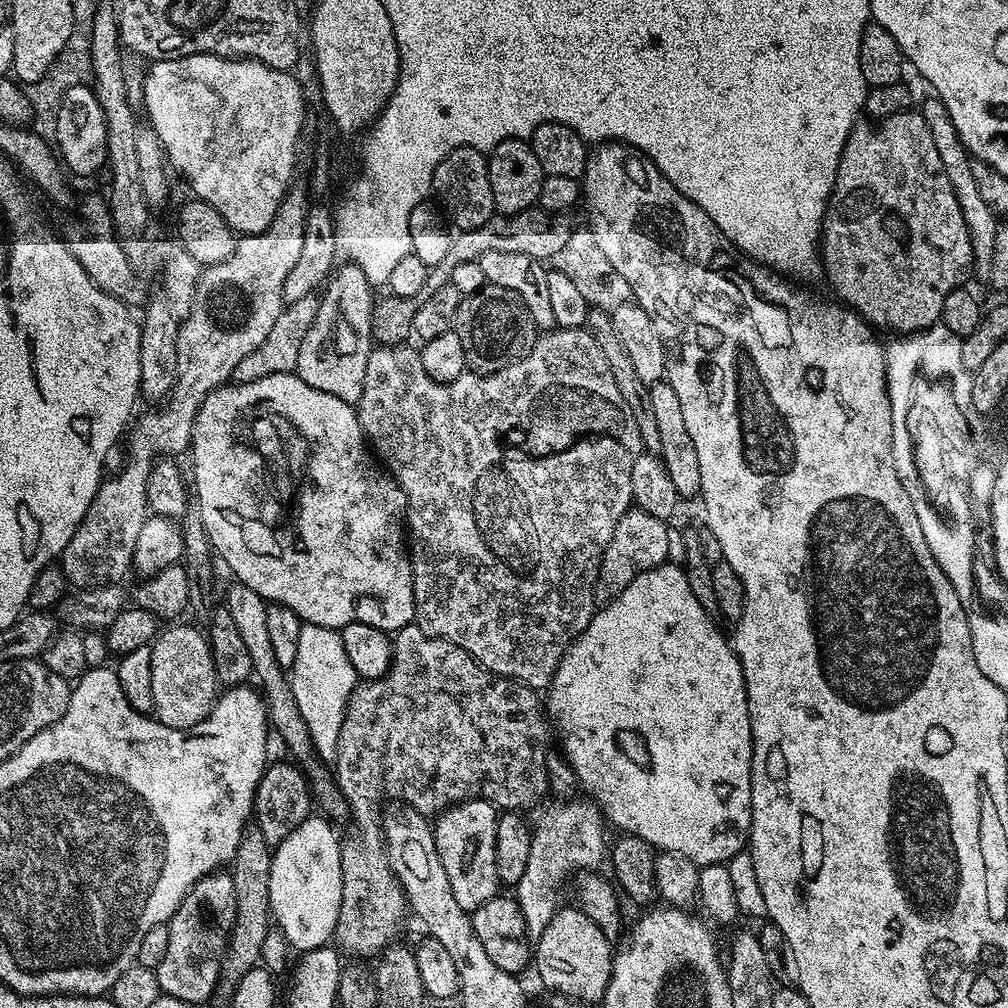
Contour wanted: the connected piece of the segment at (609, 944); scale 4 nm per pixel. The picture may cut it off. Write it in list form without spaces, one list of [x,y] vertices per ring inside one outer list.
[[[561,907],[550,918],[550,926],[542,930],[542,934],[534,944],[534,966],[542,976],[545,989],[561,996],[568,996],[572,1000],[583,1000],[585,1005],[599,1005],[606,994],[606,986],[612,977],[612,957],[614,955],[613,941],[593,920],[579,907]]]

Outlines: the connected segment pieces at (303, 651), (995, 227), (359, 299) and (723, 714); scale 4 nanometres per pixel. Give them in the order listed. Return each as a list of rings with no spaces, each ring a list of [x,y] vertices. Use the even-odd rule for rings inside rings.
[[[301,623],[298,654],[290,669],[290,676],[294,700],[298,702],[301,718],[308,723],[315,751],[328,758],[335,757],[344,711],[358,683],[354,666],[350,666],[350,658],[346,658],[339,631],[317,624]]]
[[[928,94],[924,105],[918,108],[920,116],[930,126],[930,138],[934,138],[934,146],[938,149],[938,158],[942,158],[942,166],[946,166],[946,178],[950,178],[950,186],[954,186],[954,198],[958,198],[958,206],[962,210],[962,218],[966,218],[966,230],[970,234],[972,247],[972,271],[975,279],[990,281],[990,270],[994,266],[994,238],[998,238],[1000,224],[996,215],[986,206],[982,193],[978,191],[978,181],[974,179],[973,157],[960,140],[958,130],[950,118],[950,110],[941,102],[939,96]]]
[[[344,262],[333,271],[320,296],[318,318],[298,350],[298,366],[295,375],[302,378],[314,390],[334,394],[342,402],[359,405],[362,388],[366,382],[366,362],[374,347],[372,339],[372,300],[374,286],[362,274],[358,265]]]
[[[665,562],[638,574],[622,594],[608,604],[593,611],[592,621],[581,636],[576,637],[560,658],[560,665],[552,683],[546,689],[546,712],[554,725],[554,732],[560,735],[559,747],[576,775],[579,787],[596,801],[609,825],[621,828],[621,833],[642,838],[660,852],[686,854],[698,866],[706,864],[727,865],[740,852],[745,851],[752,830],[752,727],[748,713],[748,695],[740,660],[733,645],[724,641],[716,629],[717,621],[694,598],[690,582],[679,563]]]

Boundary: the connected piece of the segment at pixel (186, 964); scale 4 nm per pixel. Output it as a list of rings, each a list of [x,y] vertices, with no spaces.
[[[224,874],[203,876],[188,891],[167,923],[170,942],[166,958],[162,958],[160,965],[154,969],[163,995],[190,1002],[193,1006],[213,999],[220,977],[220,959],[224,957],[228,934],[236,917],[236,887],[231,875],[220,875]]]

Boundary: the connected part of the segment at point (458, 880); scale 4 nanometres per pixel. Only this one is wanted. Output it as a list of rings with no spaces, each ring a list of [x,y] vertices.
[[[473,798],[462,800],[442,813],[444,820],[437,819],[434,824],[438,833],[436,845],[438,858],[446,866],[446,878],[450,878],[450,890],[454,890],[454,899],[458,906],[471,914],[482,902],[490,902],[501,891],[496,865],[496,817],[498,809],[495,804]]]

